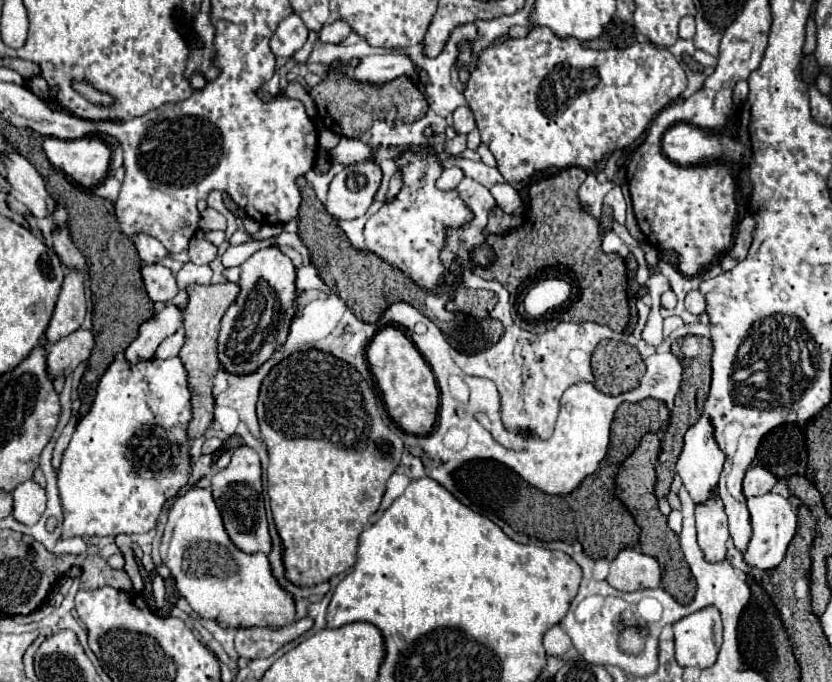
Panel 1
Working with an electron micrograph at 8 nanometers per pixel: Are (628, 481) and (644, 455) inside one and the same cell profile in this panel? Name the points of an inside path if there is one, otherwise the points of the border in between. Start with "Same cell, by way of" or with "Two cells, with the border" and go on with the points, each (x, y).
Same cell, by way of (636, 470)

